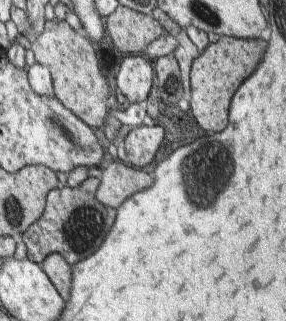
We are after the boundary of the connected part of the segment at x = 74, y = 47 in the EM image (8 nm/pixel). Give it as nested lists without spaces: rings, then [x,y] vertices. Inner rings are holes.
[[[54,18],[44,24],[43,33],[32,43],[31,49],[36,63],[50,71],[54,96],[61,104],[92,130],[102,129],[109,114],[106,102],[112,91],[101,73],[94,44],[87,36],[75,32],[66,21]]]

